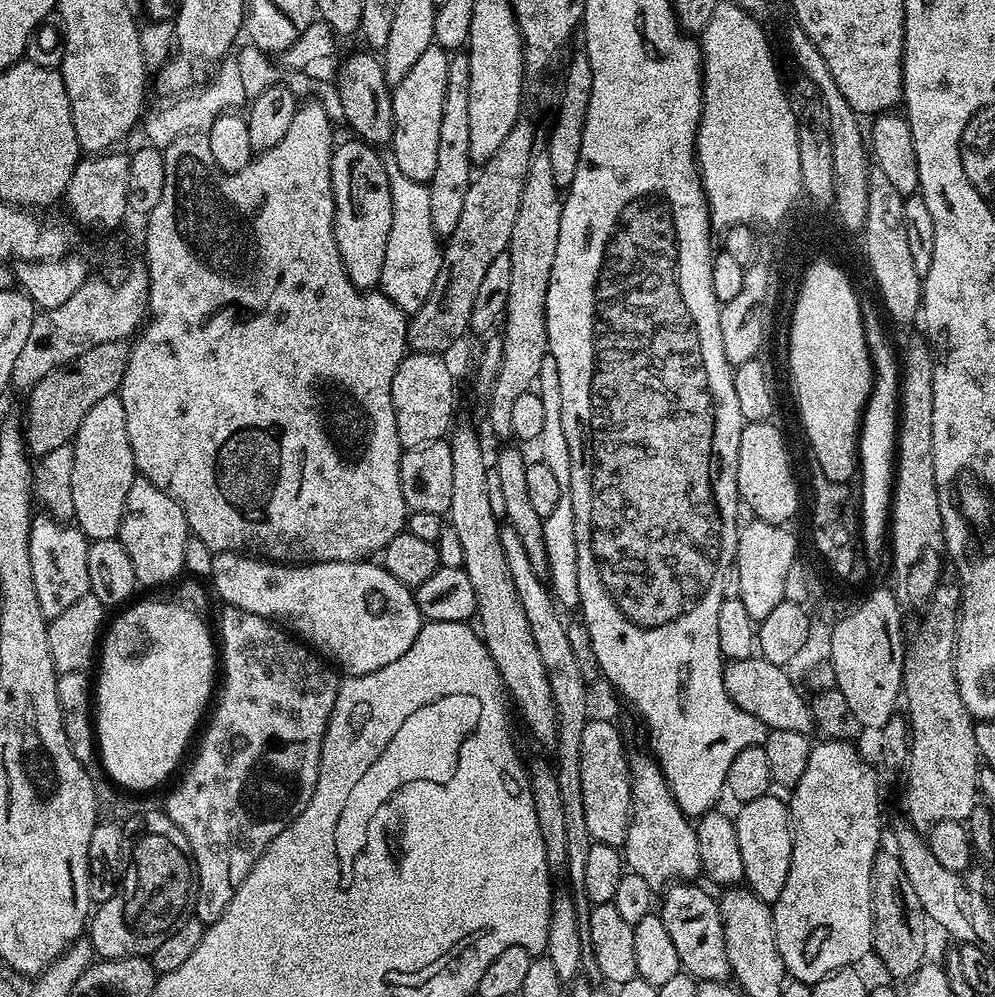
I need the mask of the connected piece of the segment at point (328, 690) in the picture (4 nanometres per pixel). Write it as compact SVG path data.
M227 606L221 607L221 609L220 636L224 639L224 648L222 644L224 693L221 694L220 701L216 704L216 713L213 714L212 721L209 722L208 729L205 730L204 737L200 740L200 749L197 750L196 757L193 758L192 765L188 768L188 773L181 778L180 785L165 798L164 804L162 804L163 812L171 818L174 826L178 826L178 830L182 830L182 834L186 834L186 838L190 842L190 850L196 863L194 916L206 926L218 922L218 918L222 918L222 914L226 914L226 906L230 906L230 898L234 898L234 894L238 894L238 886L242 886L242 882L246 882L246 874L250 874L250 870L254 870L254 862L258 862L258 858L264 853L266 846L270 846L272 839L278 834L282 834L282 830L290 820L298 814L302 814L302 810L306 810L318 782L322 742L328 729L328 719L332 713L332 707L338 698L341 682L341 677L311 647L305 646L299 639L293 638L283 627L277 626L273 621L262 618L258 614L250 614L250 610Z

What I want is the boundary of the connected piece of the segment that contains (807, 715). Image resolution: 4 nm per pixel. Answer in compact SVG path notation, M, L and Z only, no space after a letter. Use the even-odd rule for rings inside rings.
M753 654L745 660L727 661L724 666L726 694L730 694L736 708L746 710L746 714L750 714L765 729L811 733L814 728L812 705L806 698L804 701L803 694L788 677L788 671L787 667L766 662L759 654Z

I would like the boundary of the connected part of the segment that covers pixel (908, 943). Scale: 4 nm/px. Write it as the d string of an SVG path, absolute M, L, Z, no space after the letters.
M882 850L878 852L874 860L874 870L872 871L872 943L875 955L878 954L887 972L894 978L900 980L910 980L927 959L926 950L928 948L928 919L922 910L922 904L918 899L918 894L914 891L914 886L910 885L910 880L906 872L902 869L901 860L897 858L893 851Z

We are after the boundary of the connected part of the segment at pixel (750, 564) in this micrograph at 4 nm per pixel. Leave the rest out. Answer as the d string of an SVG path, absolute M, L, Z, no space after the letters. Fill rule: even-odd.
M765 520L750 522L750 526L739 529L736 538L736 562L741 582L740 601L746 606L750 618L754 621L765 620L784 599L786 574L790 566L797 563L796 540L788 533L783 524L771 524Z

